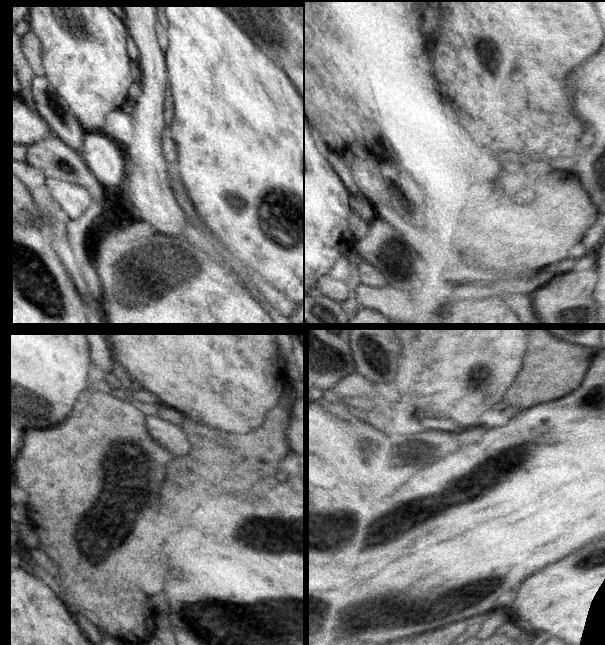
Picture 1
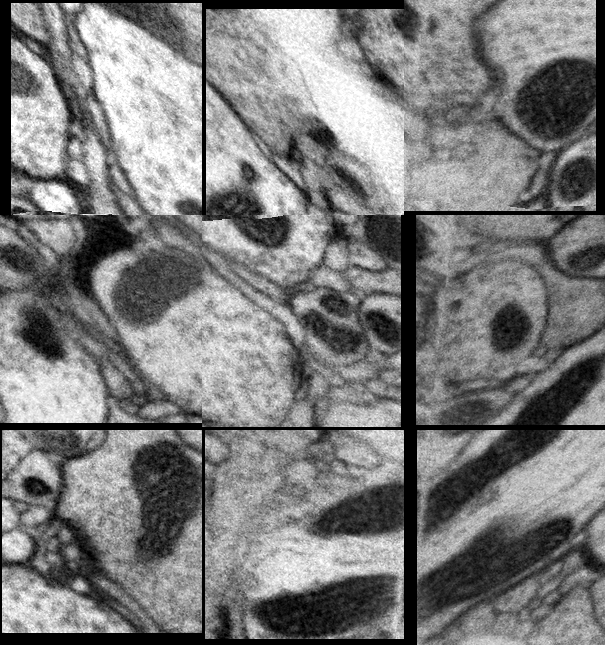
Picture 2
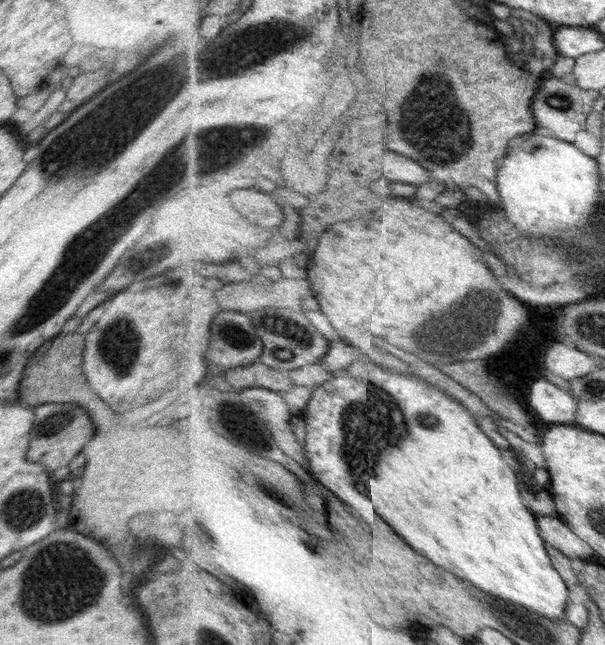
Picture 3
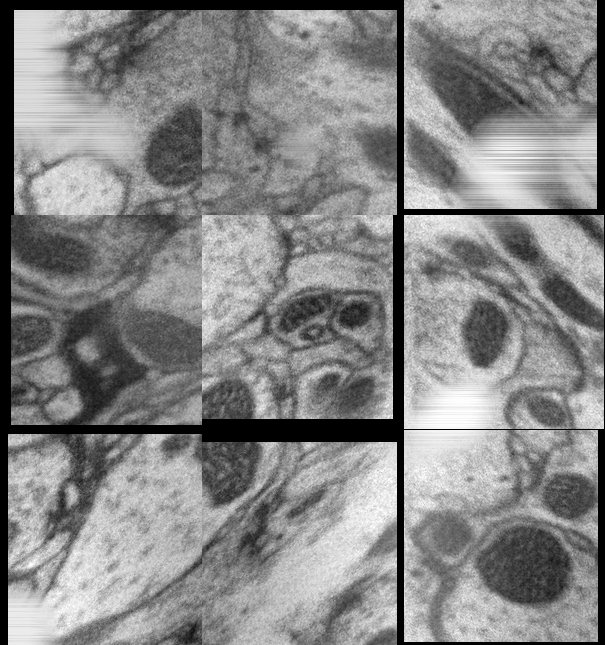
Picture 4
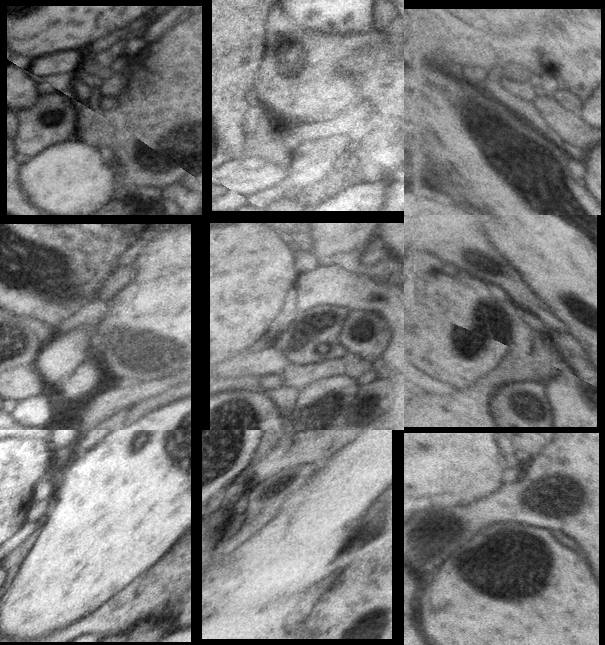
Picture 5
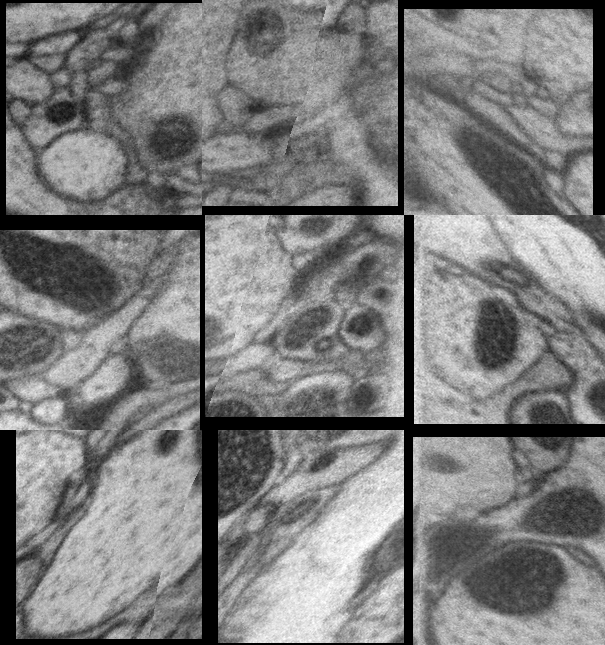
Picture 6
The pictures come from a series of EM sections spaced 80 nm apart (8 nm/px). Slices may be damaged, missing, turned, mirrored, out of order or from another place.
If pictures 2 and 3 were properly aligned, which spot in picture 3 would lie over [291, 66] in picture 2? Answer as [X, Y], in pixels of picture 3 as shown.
[333, 598]

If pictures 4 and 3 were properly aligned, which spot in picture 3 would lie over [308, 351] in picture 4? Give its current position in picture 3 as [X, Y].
[285, 374]

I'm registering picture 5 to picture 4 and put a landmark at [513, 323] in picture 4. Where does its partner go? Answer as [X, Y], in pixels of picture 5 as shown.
[515, 326]

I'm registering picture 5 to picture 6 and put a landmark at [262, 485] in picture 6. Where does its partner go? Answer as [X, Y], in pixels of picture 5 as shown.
[229, 465]

